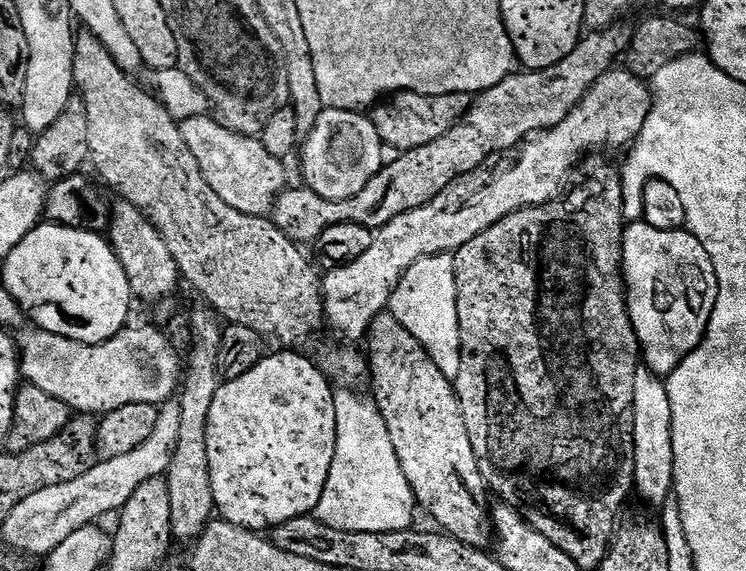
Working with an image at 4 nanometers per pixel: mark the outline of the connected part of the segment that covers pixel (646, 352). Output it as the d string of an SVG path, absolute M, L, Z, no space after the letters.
M632 222L625 227L624 245L624 287L628 293L628 313L634 326L634 334L640 343L643 363L655 376L667 378L681 362L702 342L708 329L710 314L718 302L718 278L706 246L687 230L654 230L654 226L643 222Z

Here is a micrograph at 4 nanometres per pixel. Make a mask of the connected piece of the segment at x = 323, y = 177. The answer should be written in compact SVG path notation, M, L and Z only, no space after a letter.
M325 108L312 131L307 133L302 152L303 148L303 183L311 192L327 200L354 198L354 194L358 194L358 190L362 190L362 186L366 186L366 182L370 182L386 163L386 145L363 111Z

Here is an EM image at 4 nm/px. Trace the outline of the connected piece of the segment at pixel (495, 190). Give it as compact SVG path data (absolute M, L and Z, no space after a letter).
M624 66L613 67L612 71L602 74L584 100L578 102L578 106L574 106L558 126L537 132L525 140L516 164L510 165L493 184L486 185L469 204L447 212L439 208L439 203L433 202L406 214L398 214L394 222L382 226L373 235L370 250L366 250L362 258L333 267L329 271L332 273L322 280L327 327L345 336L348 339L345 341L363 341L376 315L389 307L392 292L402 274L406 274L414 262L427 256L454 254L502 218L523 208L535 208L538 204L557 199L565 191L568 175L587 152L608 147L627 149L639 138L651 109L652 89L641 77Z

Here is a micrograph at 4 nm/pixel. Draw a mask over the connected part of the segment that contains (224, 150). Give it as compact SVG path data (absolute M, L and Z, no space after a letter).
M211 115L195 116L183 121L180 133L186 146L190 146L190 154L194 154L210 190L214 190L214 194L218 194L226 206L234 206L234 210L247 216L267 217L271 213L276 200L283 195L289 183L284 173L285 161L281 157L270 154L270 150L266 150L257 137L232 132Z

